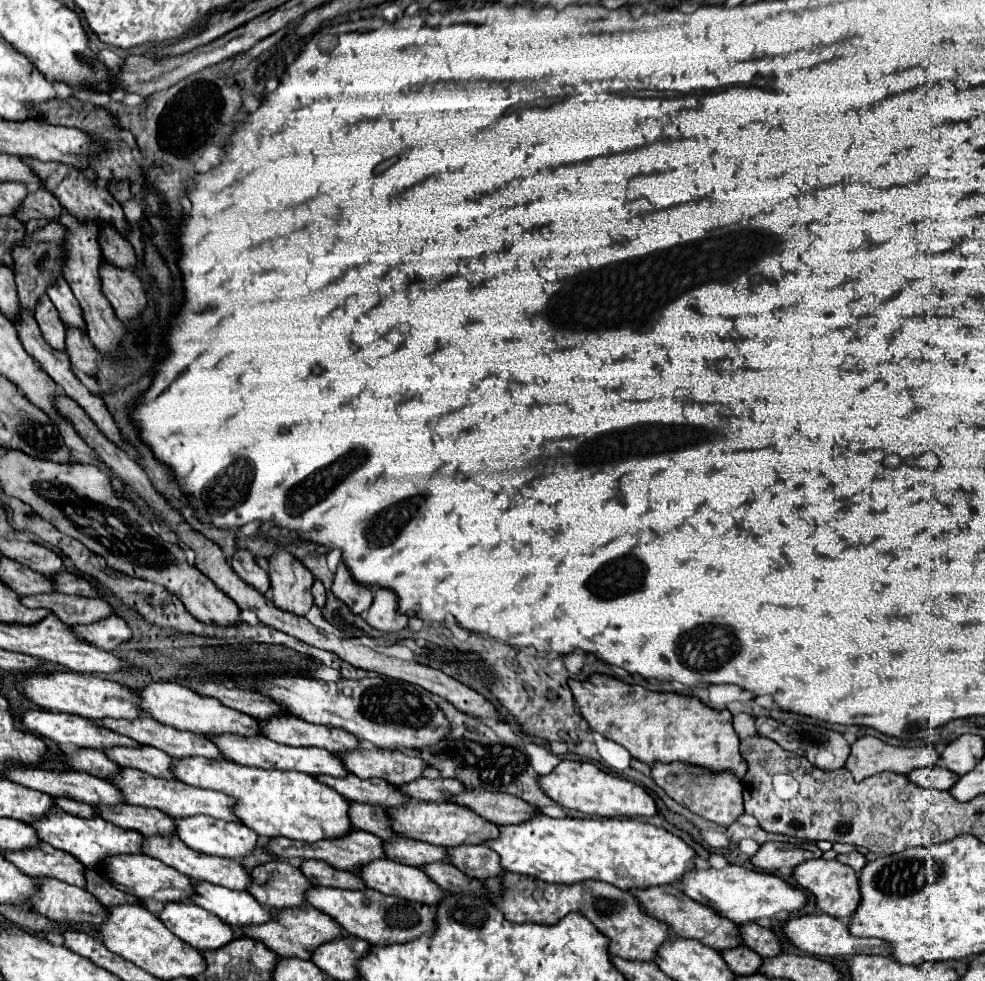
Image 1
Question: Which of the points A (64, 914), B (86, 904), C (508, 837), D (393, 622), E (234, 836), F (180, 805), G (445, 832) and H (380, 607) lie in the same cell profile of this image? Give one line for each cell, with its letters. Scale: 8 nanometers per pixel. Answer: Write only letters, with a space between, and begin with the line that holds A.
A B
C
D H
E
F
G

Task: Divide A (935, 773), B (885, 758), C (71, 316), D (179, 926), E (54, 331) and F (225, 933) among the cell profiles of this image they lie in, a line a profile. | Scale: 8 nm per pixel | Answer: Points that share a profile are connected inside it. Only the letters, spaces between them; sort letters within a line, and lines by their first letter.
A
B
C
D F
E

